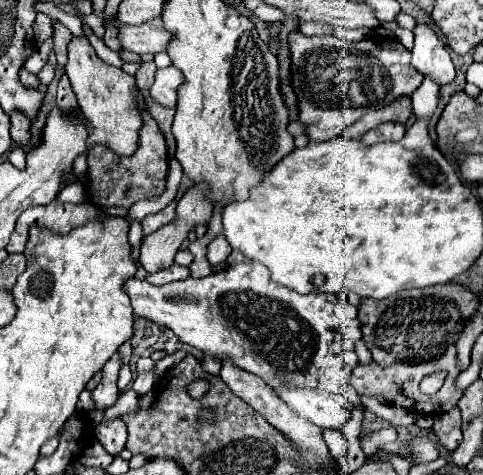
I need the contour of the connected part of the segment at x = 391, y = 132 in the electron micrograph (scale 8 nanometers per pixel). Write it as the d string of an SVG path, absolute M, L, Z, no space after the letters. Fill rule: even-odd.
M385 122L381 126L377 126L375 130L369 130L361 142L371 146L371 144L379 144L379 142L397 142L401 140L405 134L405 126L399 122Z

